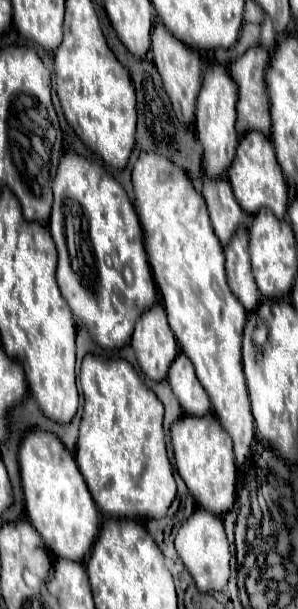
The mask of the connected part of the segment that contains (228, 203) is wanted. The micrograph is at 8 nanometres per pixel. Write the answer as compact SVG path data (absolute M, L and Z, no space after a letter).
M205 174L201 176L201 194L207 202L209 218L215 228L219 242L225 246L229 238L239 230L247 228L247 216L233 198L233 190L225 178L211 180Z

